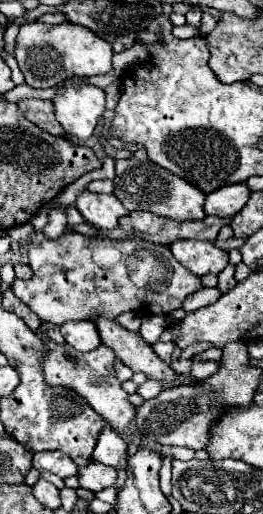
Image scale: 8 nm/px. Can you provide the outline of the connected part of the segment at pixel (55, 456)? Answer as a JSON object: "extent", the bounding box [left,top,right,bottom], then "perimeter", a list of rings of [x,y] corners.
{"extent":[34,450,78,478],"perimeter":[[[52,450],[52,452],[36,452],[34,454],[34,468],[38,472],[52,472],[60,478],[68,478],[68,476],[76,476],[78,468],[72,462],[70,456],[66,456],[60,450]]]}

